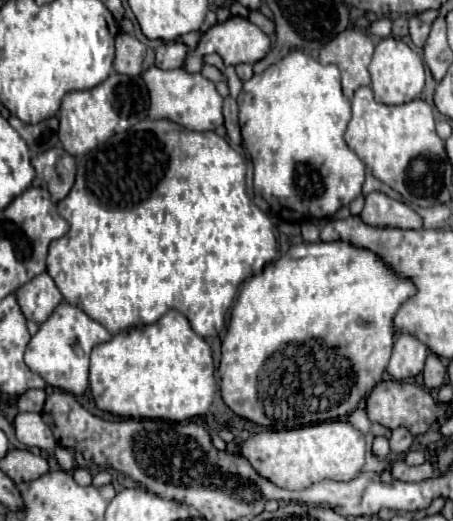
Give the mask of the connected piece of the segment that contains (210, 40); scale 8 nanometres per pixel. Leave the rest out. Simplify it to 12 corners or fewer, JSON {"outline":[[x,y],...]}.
{"outline":[[232,16],[204,32],[186,54],[184,70],[200,72],[206,54],[226,66],[258,62],[270,38]]}

